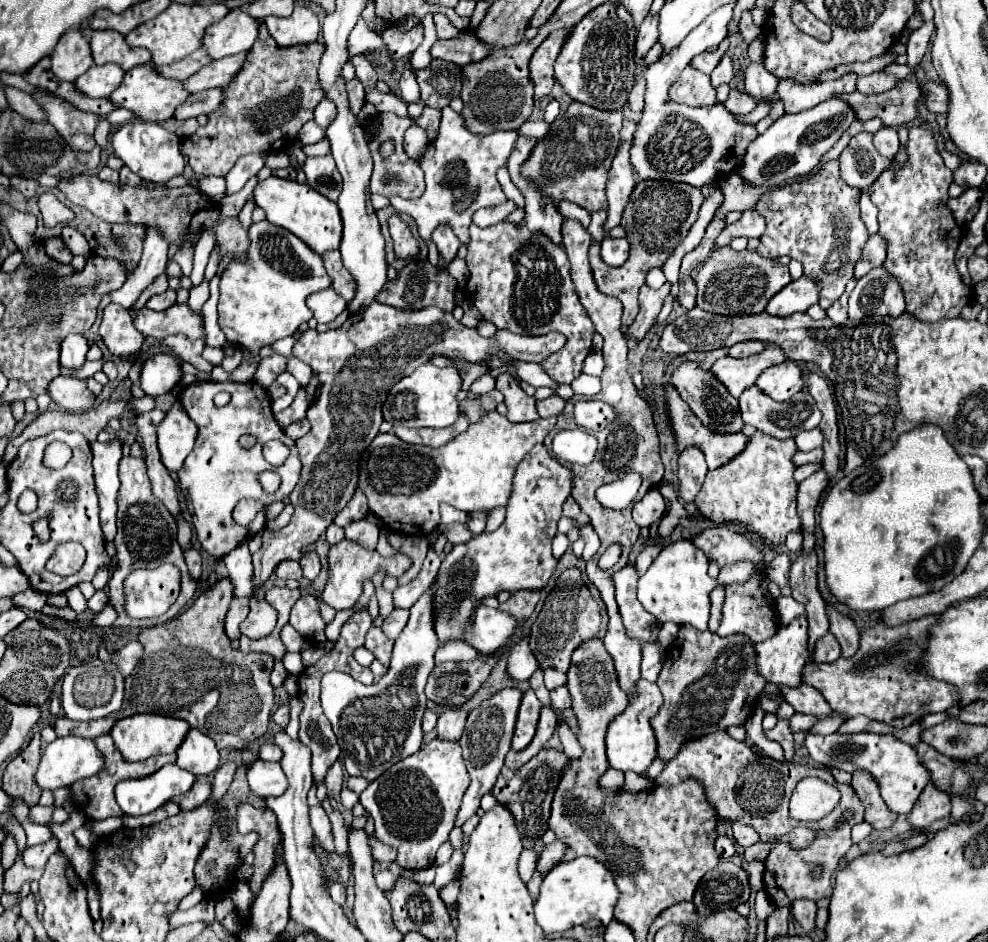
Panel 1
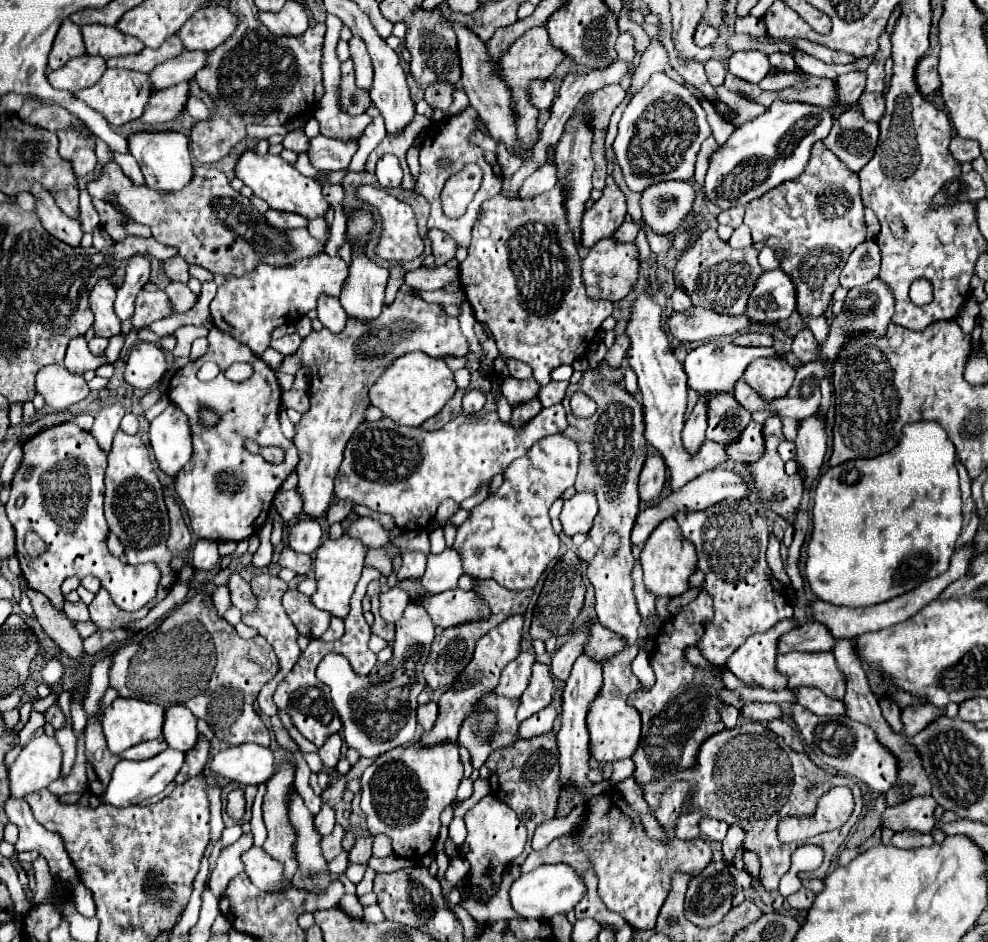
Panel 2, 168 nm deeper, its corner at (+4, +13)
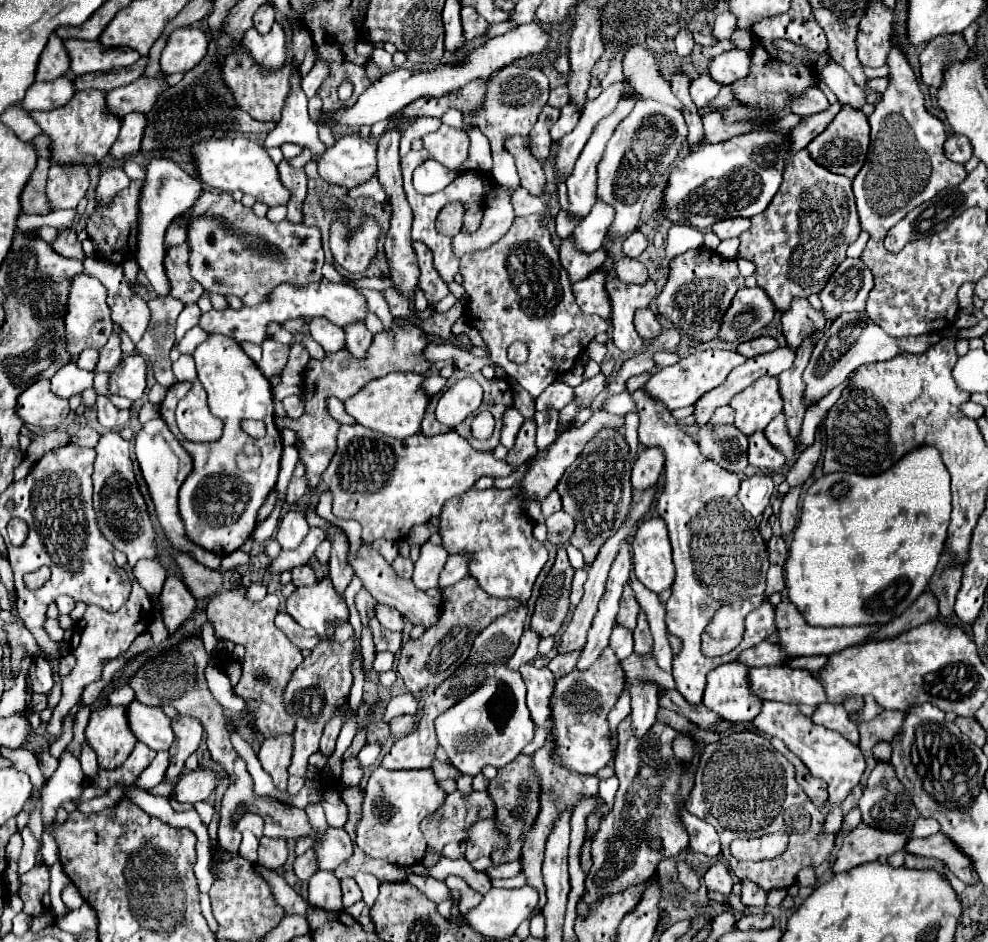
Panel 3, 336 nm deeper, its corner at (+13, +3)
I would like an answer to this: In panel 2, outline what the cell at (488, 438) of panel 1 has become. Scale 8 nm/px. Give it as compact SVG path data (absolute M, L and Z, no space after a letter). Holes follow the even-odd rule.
M560 403L542 409L536 417L532 417L528 423L524 423L518 429L512 427L510 423L502 423L496 411L478 417L460 415L450 423L446 423L440 431L404 427L388 417L382 417L380 421L364 421L346 445L334 493L338 495L338 499L352 499L360 505L370 507L372 511L392 515L396 527L402 531L422 531L432 523L436 509L444 499L454 499L456 503L462 503L464 499L472 497L474 493L480 491L480 487L488 485L494 475L502 475L504 469L514 459L522 457L530 449L530 445L534 445L540 437L560 433L562 429L566 429L566 425L568 425L566 413Z

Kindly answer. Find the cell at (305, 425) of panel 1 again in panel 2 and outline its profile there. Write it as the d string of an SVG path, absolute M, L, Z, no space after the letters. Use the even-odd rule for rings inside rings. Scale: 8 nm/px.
M286 391L282 395L282 403L284 403L284 407L296 409L298 413L306 413L310 409L310 401L308 401L306 391Z

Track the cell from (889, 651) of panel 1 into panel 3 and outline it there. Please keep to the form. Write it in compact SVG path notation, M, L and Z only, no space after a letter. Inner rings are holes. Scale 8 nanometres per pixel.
M787 665L751 667L749 669L751 693L759 699L793 703L793 705L821 705L823 687L805 669L793 669Z

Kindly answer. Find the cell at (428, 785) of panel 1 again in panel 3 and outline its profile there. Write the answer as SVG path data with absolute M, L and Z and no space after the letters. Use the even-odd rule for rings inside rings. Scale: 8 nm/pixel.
M383 767L373 769L361 807L361 819L357 823L357 847L363 849L369 857L385 859L391 865L411 867L419 863L425 855L427 841L419 829L419 823L435 813L447 793L437 785L437 779L431 769L415 771L387 771Z

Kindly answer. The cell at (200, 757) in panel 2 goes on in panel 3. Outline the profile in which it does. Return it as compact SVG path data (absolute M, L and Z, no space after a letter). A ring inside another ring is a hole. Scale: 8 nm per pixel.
M179 715L179 719L173 719L171 727L175 733L175 741L169 749L171 759L169 759L169 767L167 767L165 777L169 781L175 781L185 767L185 759L199 747L203 727L197 719L187 717L187 715Z

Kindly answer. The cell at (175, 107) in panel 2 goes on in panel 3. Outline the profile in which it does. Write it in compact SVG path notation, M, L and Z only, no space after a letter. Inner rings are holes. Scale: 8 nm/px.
M125 115L121 119L119 137L109 151L113 159L123 161L139 151L139 139L143 137L143 123L145 123L145 115Z

